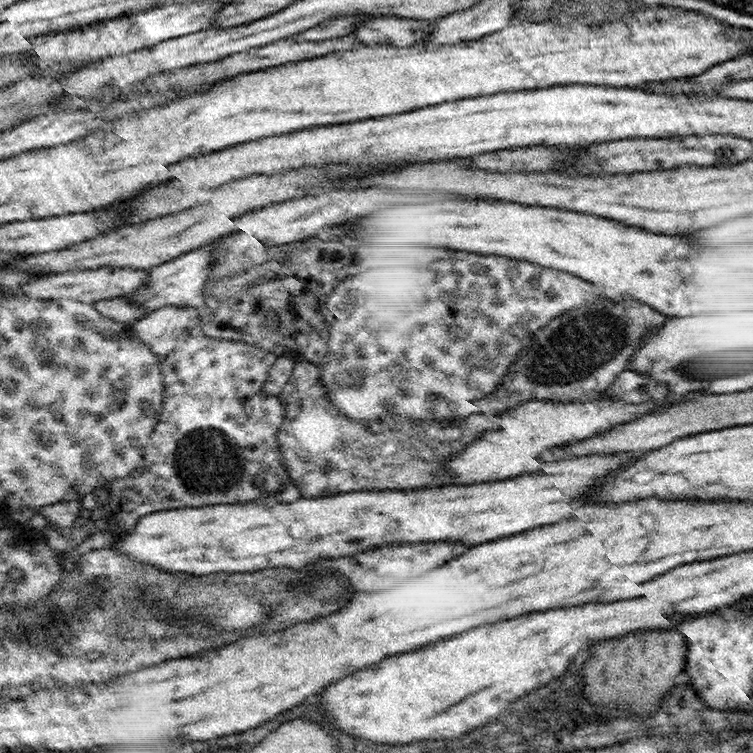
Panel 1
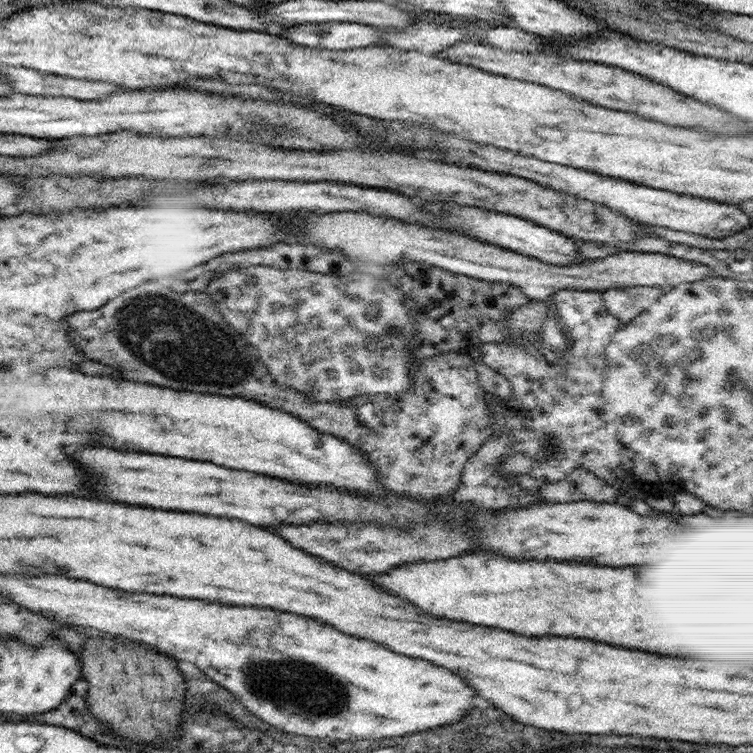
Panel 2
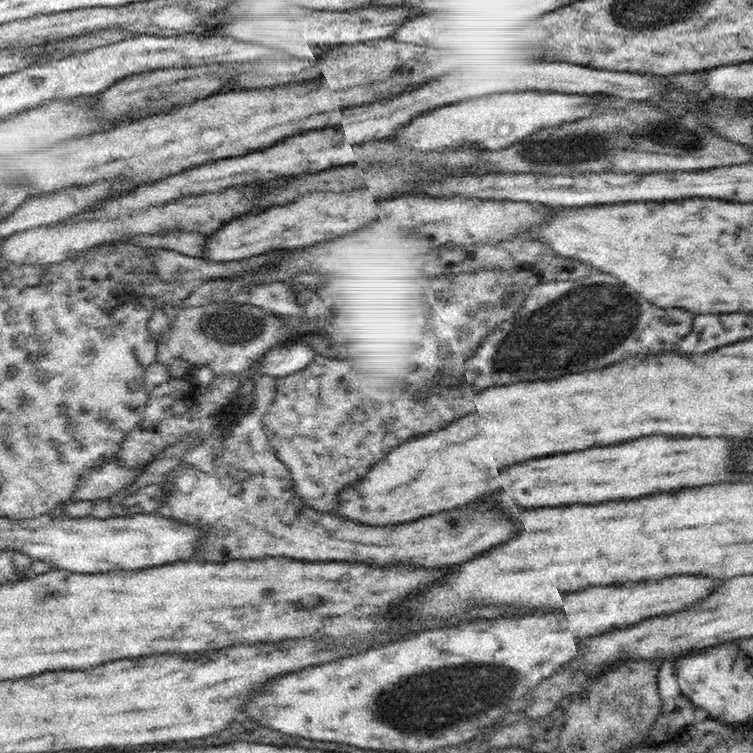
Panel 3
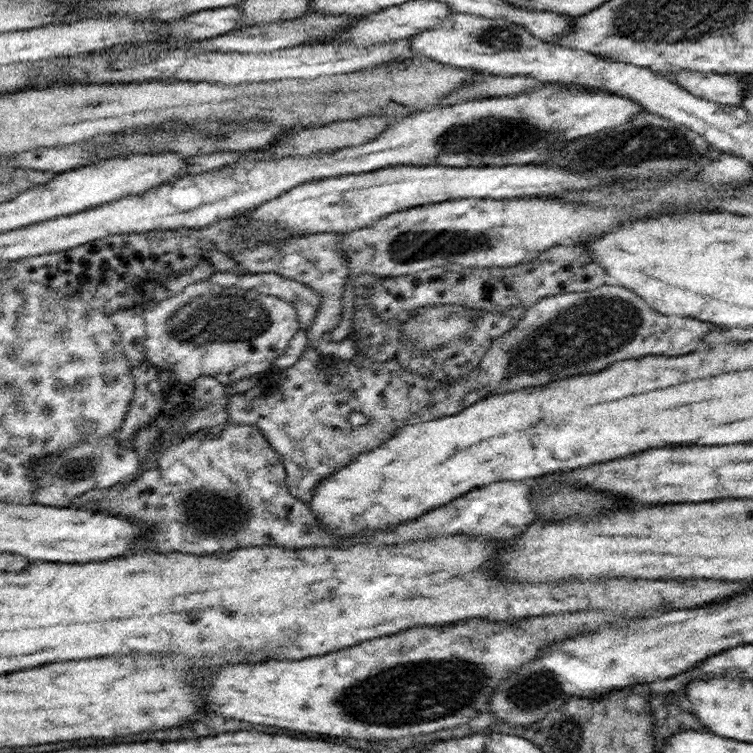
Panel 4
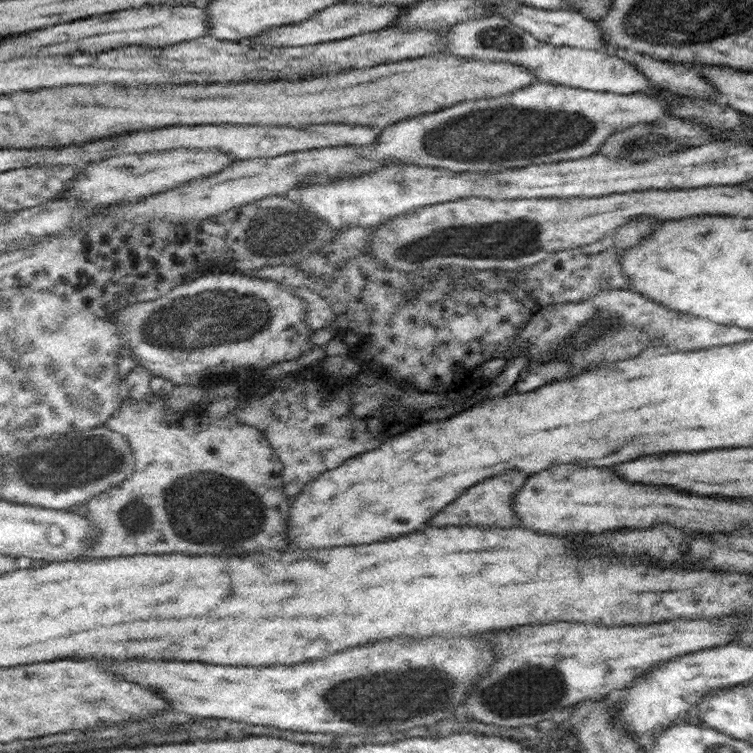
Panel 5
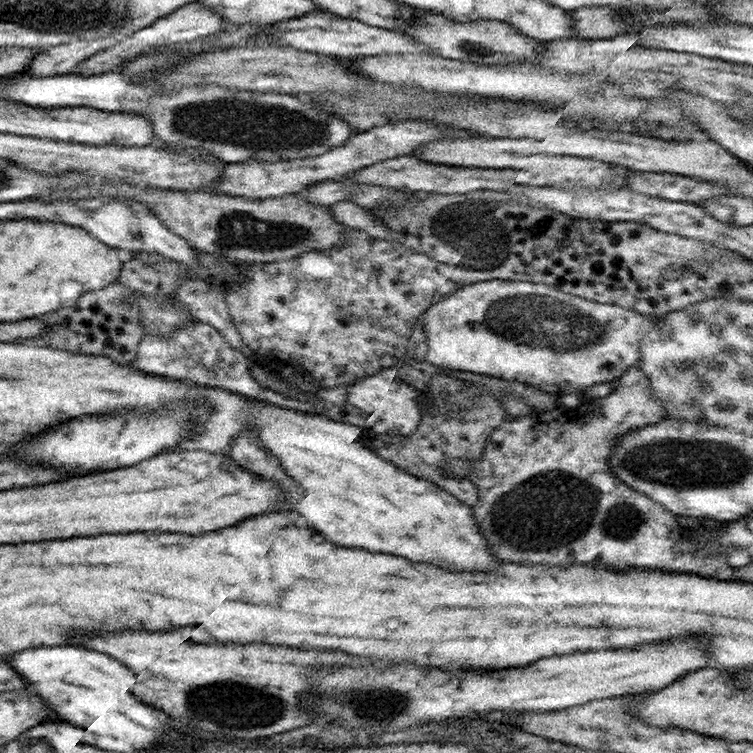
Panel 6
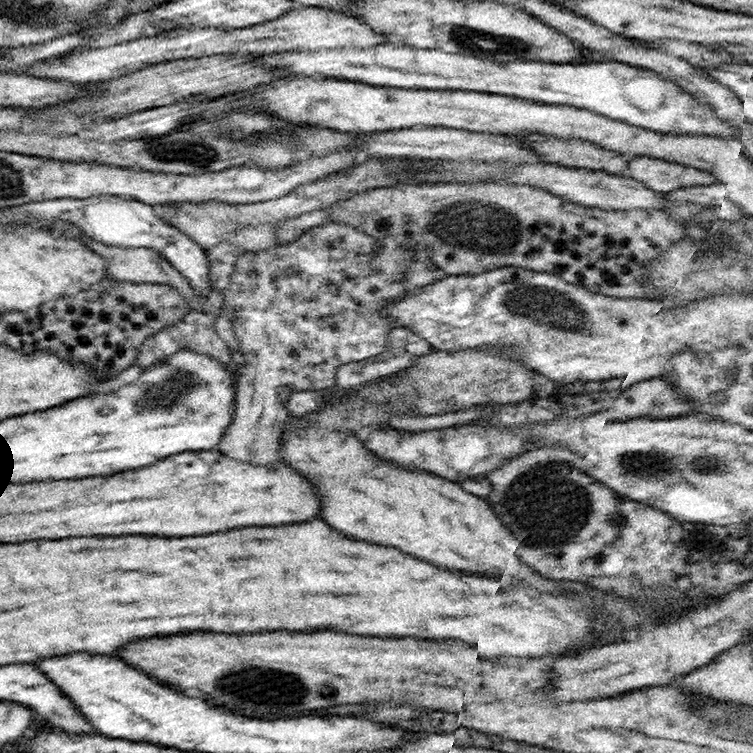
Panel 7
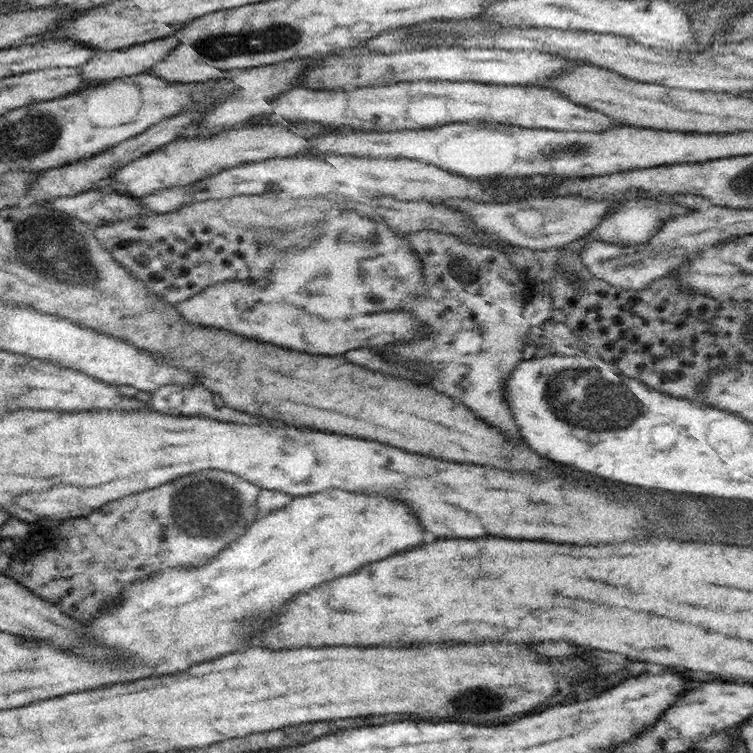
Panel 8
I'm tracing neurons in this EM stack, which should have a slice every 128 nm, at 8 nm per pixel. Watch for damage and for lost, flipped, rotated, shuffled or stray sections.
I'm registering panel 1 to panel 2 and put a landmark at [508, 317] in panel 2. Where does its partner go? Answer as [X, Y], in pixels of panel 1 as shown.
[250, 324]

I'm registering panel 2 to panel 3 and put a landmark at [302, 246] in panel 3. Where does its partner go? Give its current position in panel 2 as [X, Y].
[454, 238]

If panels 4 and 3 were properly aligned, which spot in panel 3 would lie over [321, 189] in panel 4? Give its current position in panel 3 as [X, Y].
[325, 197]

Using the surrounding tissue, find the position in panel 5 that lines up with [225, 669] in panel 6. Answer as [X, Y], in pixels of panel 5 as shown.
[518, 656]

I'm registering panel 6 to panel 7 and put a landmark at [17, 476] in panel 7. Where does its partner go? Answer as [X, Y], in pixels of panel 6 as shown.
[22, 479]

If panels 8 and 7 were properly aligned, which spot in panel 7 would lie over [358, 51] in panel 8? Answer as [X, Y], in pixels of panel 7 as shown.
[392, 49]

